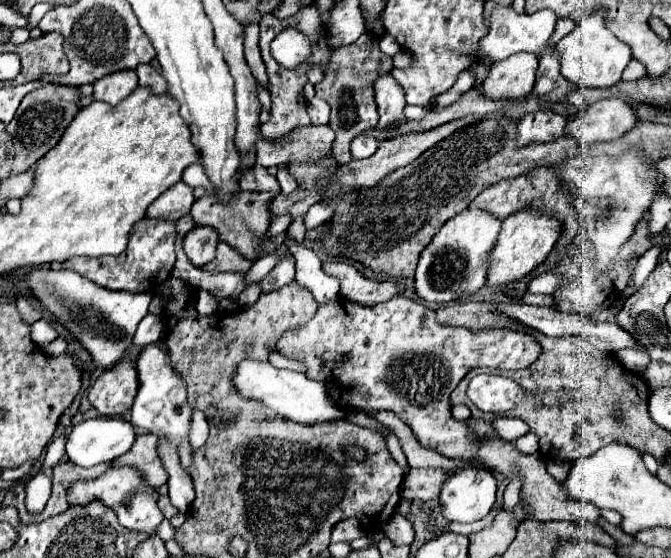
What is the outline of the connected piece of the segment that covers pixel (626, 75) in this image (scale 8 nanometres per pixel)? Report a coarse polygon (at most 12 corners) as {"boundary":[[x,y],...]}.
{"boundary":[[631,59],[623,71],[625,81],[645,77],[645,65]]}

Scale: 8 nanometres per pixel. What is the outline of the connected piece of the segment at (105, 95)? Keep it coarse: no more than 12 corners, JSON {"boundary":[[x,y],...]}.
{"boundary":[[135,71],[109,73],[93,83],[93,97],[119,103],[137,87]]}

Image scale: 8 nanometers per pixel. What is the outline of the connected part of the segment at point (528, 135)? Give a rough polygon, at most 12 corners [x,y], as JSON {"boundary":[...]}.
{"boundary":[[549,109],[523,117],[517,145],[565,137],[567,119]]}

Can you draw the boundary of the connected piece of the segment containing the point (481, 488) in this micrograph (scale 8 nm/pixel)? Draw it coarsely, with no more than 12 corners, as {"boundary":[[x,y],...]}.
{"boundary":[[481,467],[447,471],[441,513],[447,521],[483,519],[497,479]]}

